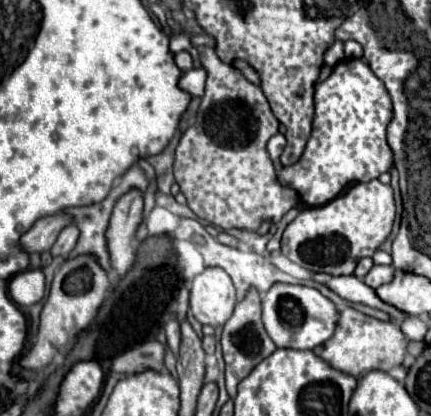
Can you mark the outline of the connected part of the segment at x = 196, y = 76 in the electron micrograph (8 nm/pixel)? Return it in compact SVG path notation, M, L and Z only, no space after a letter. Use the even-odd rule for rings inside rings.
M192 68L182 74L178 86L188 92L190 96L202 96L204 94L204 82L206 82L206 72L202 68Z

